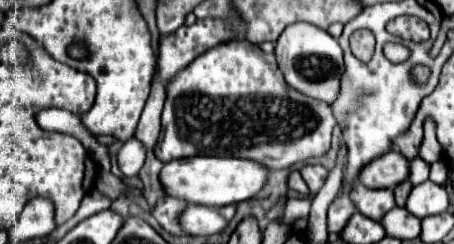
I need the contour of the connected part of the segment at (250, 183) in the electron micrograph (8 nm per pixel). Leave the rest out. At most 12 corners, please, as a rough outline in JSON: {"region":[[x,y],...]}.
{"region":[[196,155],[164,165],[168,195],[194,205],[254,199],[270,169]]}

